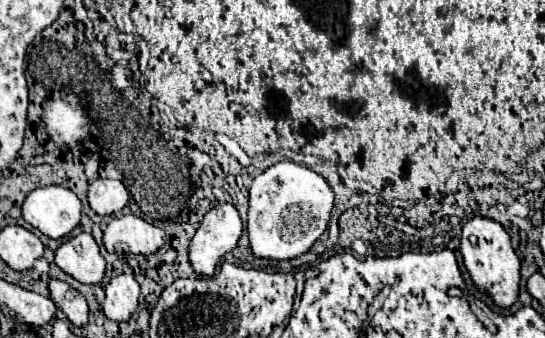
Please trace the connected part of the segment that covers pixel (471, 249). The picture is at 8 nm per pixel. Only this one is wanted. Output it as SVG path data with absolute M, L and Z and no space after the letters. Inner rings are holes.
M482 216L468 220L462 226L460 252L462 252L464 264L466 264L472 280L474 280L474 284L480 290L488 292L492 296L494 304L498 304L502 308L510 308L518 298L520 258L514 252L512 242L510 242L510 234L502 228L502 224L492 220L492 218L482 218Z

